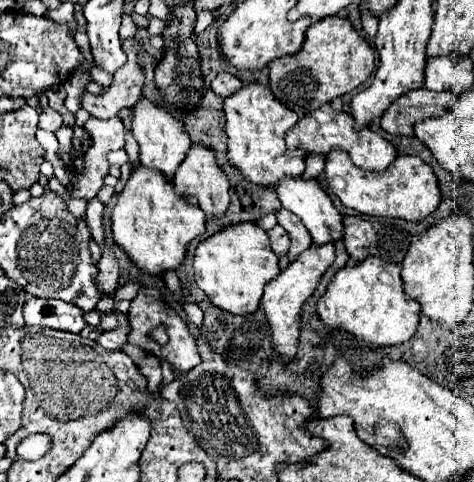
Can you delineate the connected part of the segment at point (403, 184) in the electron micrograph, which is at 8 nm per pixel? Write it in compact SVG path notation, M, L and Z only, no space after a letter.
M333 150L325 158L325 178L331 192L347 206L365 216L375 218L401 218L407 222L421 222L433 214L441 202L437 178L421 158L397 156L385 172L365 172L357 168L341 150Z

